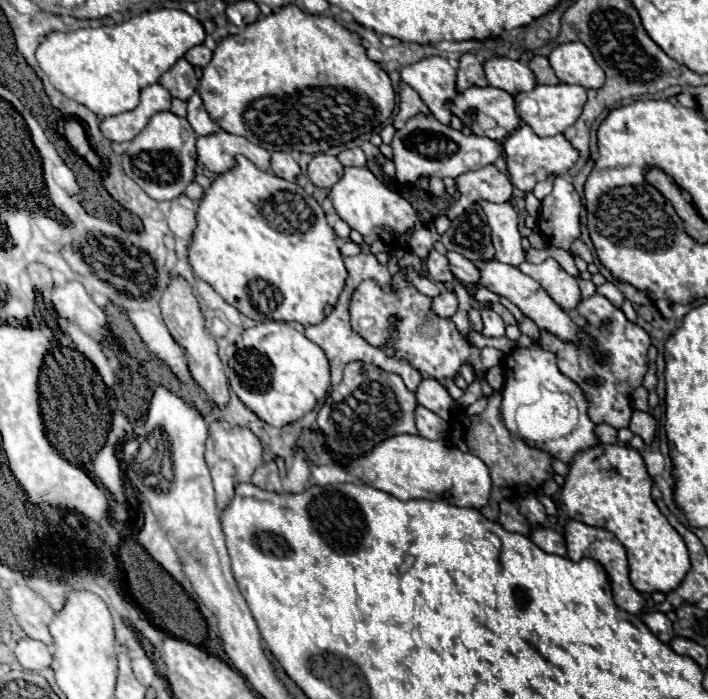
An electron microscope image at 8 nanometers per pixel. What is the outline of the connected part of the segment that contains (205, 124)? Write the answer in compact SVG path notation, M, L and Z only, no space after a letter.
M194 93L190 99L188 99L188 123L192 125L192 129L196 131L198 137L208 137L208 135L214 135L218 131L222 131L208 115L202 99L198 93Z

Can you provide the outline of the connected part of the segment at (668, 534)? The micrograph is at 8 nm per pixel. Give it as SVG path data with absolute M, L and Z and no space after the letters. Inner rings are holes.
M600 443L596 447L590 447L586 451L578 453L574 457L574 461L570 463L570 471L568 471L566 483L562 487L560 509L568 511L570 519L576 519L576 521L582 521L582 523L594 525L594 527L604 527L620 539L620 543L628 551L630 581L640 593L654 593L654 591L670 593L680 585L680 581L688 573L690 561L688 561L688 549L684 545L684 539L678 535L678 531L668 523L668 519L660 513L660 509L654 503L652 485L654 485L654 481L648 475L644 459L636 449Z

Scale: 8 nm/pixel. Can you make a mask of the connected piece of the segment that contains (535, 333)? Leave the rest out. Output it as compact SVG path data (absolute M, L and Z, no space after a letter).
M524 317L522 323L518 323L518 327L520 327L520 331L526 333L532 341L536 341L536 343L540 341L540 329L538 329L538 327L534 325L534 321L530 321L528 317Z

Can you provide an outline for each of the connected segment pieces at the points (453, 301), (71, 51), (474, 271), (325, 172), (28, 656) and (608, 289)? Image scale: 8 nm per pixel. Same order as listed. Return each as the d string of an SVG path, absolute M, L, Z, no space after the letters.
M444 291L432 299L432 309L440 317L452 317L458 309L458 297L454 291Z
M158 9L148 11L130 21L114 27L98 27L98 29L78 29L72 33L50 33L40 43L36 51L38 65L50 77L50 81L60 89L66 97L80 101L98 117L112 117L126 111L132 111L140 103L142 89L160 81L160 75L176 65L184 53L196 45L202 45L206 39L206 31L202 23L178 9Z
M446 253L446 257L458 281L462 281L464 285L480 285L480 269L472 261L460 257L460 253Z
M324 153L314 155L308 165L308 179L320 189L330 189L340 181L342 175L344 175L344 167L340 165L340 161Z
M22 639L16 647L16 657L20 665L30 671L42 671L52 663L52 655L48 647L36 639Z
M604 283L604 285L598 287L598 293L604 295L612 305L616 305L616 309L622 309L624 295L622 295L622 291L620 291L616 285L612 285L612 283Z

